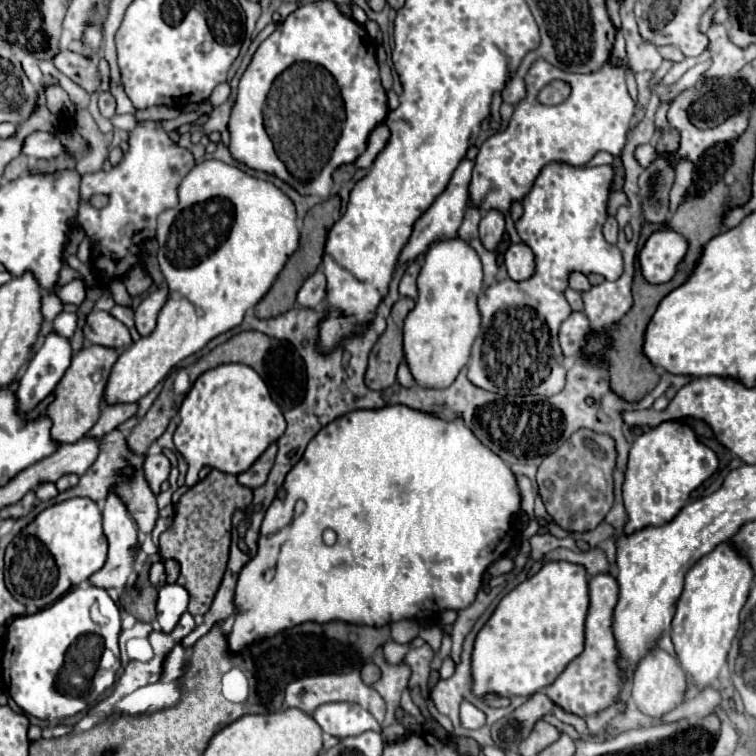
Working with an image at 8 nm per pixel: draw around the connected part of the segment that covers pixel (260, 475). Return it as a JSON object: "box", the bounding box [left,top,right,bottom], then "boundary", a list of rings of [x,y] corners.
{"box":[237,443,277,489],"boundary":[[[273,443],[273,445],[269,445],[267,451],[251,465],[249,471],[245,471],[245,473],[241,473],[241,475],[237,477],[237,481],[239,481],[241,485],[249,487],[249,489],[261,487],[261,485],[267,481],[267,475],[269,475],[271,467],[273,467],[275,455],[277,455],[277,445]]]}

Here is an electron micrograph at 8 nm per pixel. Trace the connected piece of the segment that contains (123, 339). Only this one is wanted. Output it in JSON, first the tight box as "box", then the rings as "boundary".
{"box":[83,311,133,349],"boundary":[[[91,311],[87,315],[87,323],[85,323],[83,331],[85,331],[85,339],[91,345],[123,349],[133,343],[129,329],[121,321],[111,317],[107,311]]]}

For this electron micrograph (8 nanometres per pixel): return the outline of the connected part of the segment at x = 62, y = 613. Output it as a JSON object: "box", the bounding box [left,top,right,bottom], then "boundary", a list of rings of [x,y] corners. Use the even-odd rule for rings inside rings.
{"box":[1,585,121,721],"boundary":[[[81,585],[81,587],[75,587],[73,591],[65,593],[61,599],[57,599],[51,607],[39,611],[39,613],[33,613],[33,615],[21,615],[17,619],[13,619],[13,623],[9,625],[7,629],[7,643],[5,643],[5,653],[3,653],[3,659],[1,659],[1,671],[3,671],[3,683],[7,687],[7,693],[9,697],[19,705],[19,709],[23,709],[25,715],[33,715],[37,719],[47,719],[47,721],[63,721],[67,717],[73,717],[81,711],[87,711],[91,707],[91,703],[95,701],[97,695],[101,695],[105,689],[109,689],[115,681],[115,673],[117,669],[121,667],[121,659],[119,659],[119,647],[117,647],[117,637],[119,637],[119,631],[121,631],[121,617],[119,617],[119,611],[115,607],[115,603],[111,601],[111,597],[107,595],[105,589],[99,589],[99,587],[89,587],[89,585]],[[93,603],[99,603],[99,607],[105,607],[105,611],[113,611],[113,621],[109,621],[107,625],[97,625],[91,621],[89,617],[89,607]],[[79,639],[99,639],[97,641],[97,651],[91,651],[91,653],[97,653],[97,671],[93,673],[93,679],[91,679],[91,685],[81,689],[81,693],[77,697],[69,695],[69,693],[63,693],[55,679],[57,679],[57,673],[59,669],[63,667],[65,663],[65,655],[67,651],[79,641]]]}

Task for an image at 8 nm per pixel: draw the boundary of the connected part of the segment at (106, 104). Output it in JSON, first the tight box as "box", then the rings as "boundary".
{"box":[99,91,115,119],"boundary":[[[109,91],[99,93],[99,111],[107,119],[111,119],[115,115],[115,99],[113,99],[113,95],[109,95]]]}

